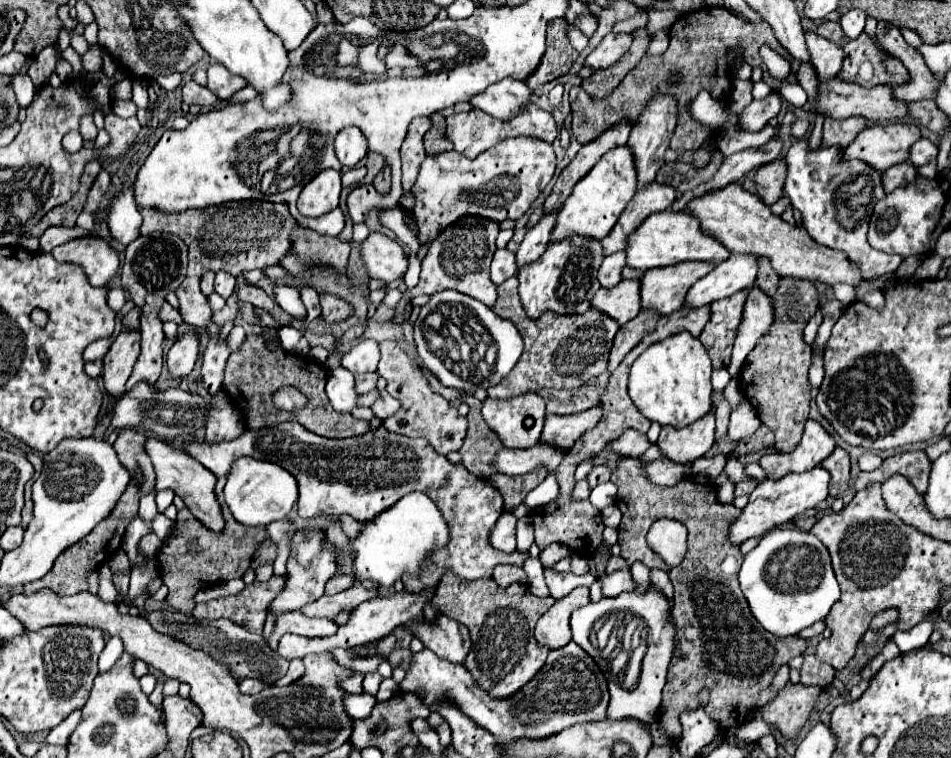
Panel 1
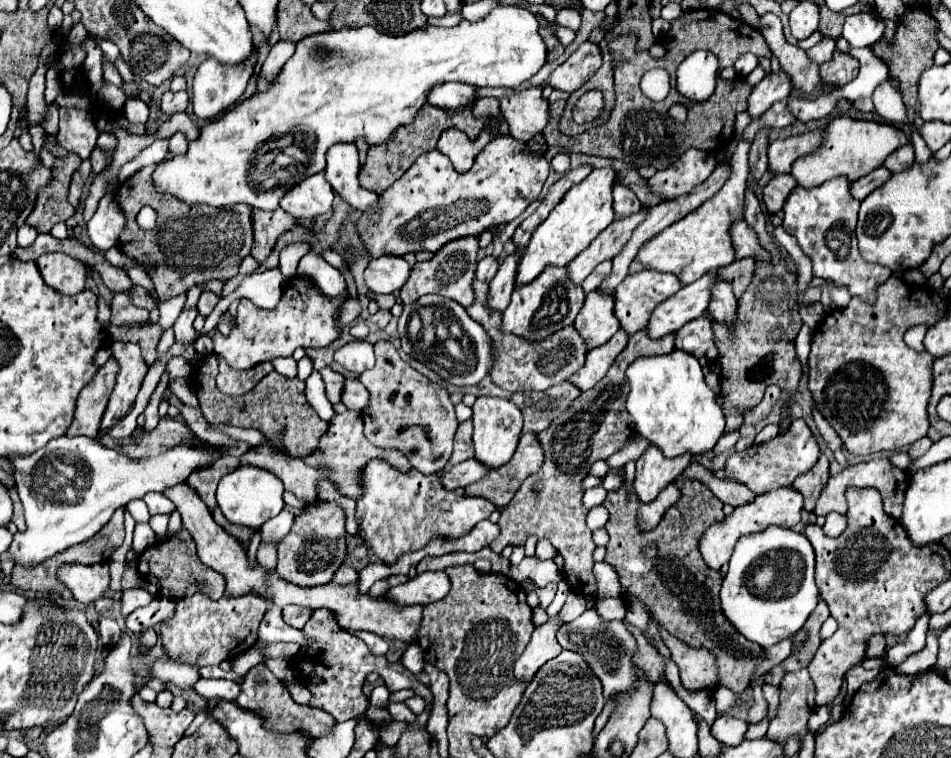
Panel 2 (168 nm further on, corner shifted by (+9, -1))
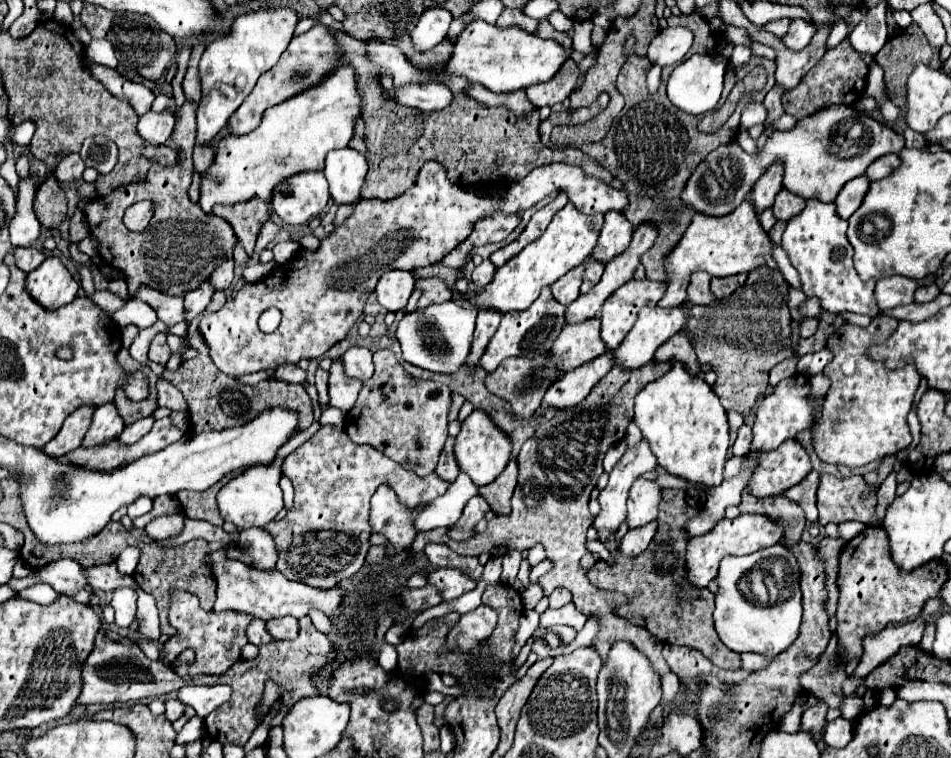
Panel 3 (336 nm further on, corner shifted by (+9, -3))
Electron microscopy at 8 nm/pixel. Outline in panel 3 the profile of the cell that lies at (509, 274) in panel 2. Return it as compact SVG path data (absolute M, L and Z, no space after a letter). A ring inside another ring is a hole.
M479 308L477 328L475 328L475 340L473 340L473 346L471 346L471 358L467 358L469 366L473 366L473 364L479 362L479 358L485 352L487 342L495 334L501 318L503 318L503 314L499 310L495 310L495 308Z

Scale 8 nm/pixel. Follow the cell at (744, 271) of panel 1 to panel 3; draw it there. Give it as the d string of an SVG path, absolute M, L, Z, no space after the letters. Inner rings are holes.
M683 306L643 308L631 334L627 334L621 346L613 350L617 358L615 364L623 364L625 368L637 368L647 364L663 342L667 342L673 334L685 328L687 320L689 314Z

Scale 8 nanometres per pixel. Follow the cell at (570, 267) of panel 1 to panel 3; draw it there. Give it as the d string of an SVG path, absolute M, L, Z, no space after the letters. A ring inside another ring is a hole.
M545 286L545 288L541 290L541 294L539 294L539 298L537 298L527 310L523 310L523 312L507 312L507 314L503 316L503 320L501 320L497 332L493 334L493 338L491 338L489 344L487 344L485 354L481 356L481 366L483 366L487 372L491 372L491 370L495 370L495 368L501 364L501 360L505 360L505 358L509 358L509 356L535 358L537 354L551 350L551 346L553 346L553 342L557 340L559 332L561 332L563 326L567 324L567 320L565 320L565 310L567 310L567 306L561 304L561 302L557 302L557 300L553 298L553 294L551 294L551 288Z

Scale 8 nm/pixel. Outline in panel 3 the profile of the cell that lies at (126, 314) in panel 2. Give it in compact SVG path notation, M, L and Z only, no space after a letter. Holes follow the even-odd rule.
M105 290L105 292L95 292L95 294L91 296L91 300L93 300L105 314L109 314L109 316L111 316L113 312L117 312L119 308L125 306L125 300L119 298L117 294L109 292L109 290Z

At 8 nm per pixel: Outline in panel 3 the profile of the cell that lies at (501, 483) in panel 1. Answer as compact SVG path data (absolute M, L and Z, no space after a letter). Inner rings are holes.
M511 458L507 468L497 476L497 480L493 480L493 484L485 484L483 488L479 488L479 494L489 502L495 514L511 512L509 502L511 502L515 484L517 484L517 474L519 474L517 458Z

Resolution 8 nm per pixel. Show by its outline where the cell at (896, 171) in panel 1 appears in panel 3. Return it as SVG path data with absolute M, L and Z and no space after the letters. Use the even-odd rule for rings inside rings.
M859 176L855 180L849 180L849 184L835 198L835 204L839 208L839 216L843 216L847 220L861 206L869 184L871 184L871 180L867 176Z

